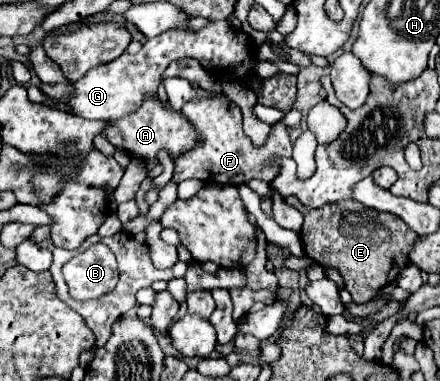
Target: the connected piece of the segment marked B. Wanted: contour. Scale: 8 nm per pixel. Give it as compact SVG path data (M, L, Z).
M93 244L71 258L65 266L65 278L73 298L99 298L111 292L119 280L115 256L105 244Z

